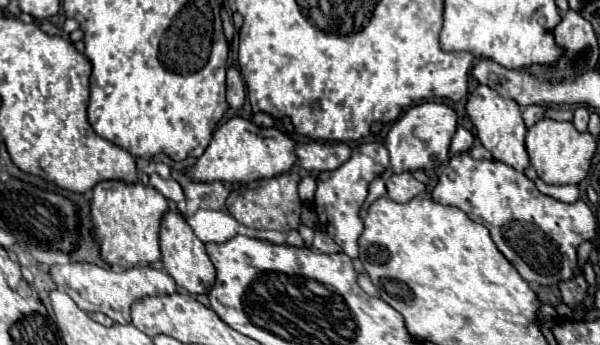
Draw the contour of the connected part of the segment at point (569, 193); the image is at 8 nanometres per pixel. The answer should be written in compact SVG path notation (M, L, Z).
M535 180L535 186L539 192L565 204L573 204L579 200L579 186L549 186L543 180Z

